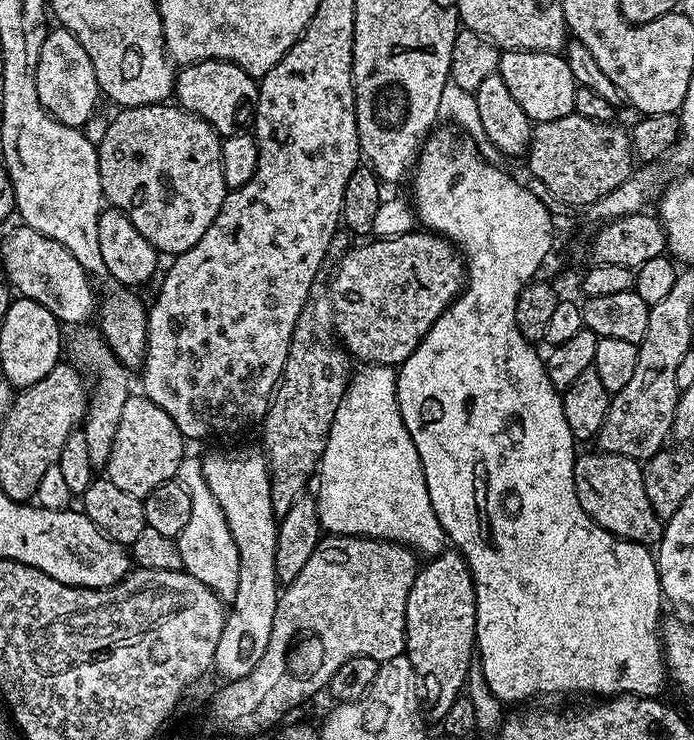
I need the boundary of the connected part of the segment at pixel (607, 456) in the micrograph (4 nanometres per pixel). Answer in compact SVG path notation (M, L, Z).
M591 450L577 455L576 465L572 471L574 490L582 510L598 526L606 529L611 536L621 536L623 540L633 540L639 544L656 546L664 532L660 516L654 514L650 498L646 498L641 461L631 460L629 456L619 456L609 452Z

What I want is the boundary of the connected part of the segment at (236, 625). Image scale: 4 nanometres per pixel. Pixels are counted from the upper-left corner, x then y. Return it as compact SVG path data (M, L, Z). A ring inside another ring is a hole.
M232 448L229 452L212 452L203 457L204 477L210 494L218 502L222 514L226 518L226 526L230 526L230 534L234 538L234 546L238 546L238 594L234 594L234 602L227 609L222 626L222 638L218 638L218 646L212 659L214 670L221 676L221 681L231 682L246 678L266 651L270 643L270 629L274 627L274 610L278 595L278 581L275 576L275 542L278 525L277 513L272 511L269 498L268 465L264 461L263 451L252 448Z

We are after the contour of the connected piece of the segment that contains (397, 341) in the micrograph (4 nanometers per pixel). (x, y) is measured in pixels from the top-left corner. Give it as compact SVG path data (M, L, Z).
M413 230L384 239L372 238L360 242L357 248L350 248L343 253L345 256L341 258L332 276L332 285L328 288L332 324L336 327L335 339L349 357L361 365L404 364L406 358L414 354L430 326L438 322L440 315L460 295L466 283L466 265L455 244L427 230Z

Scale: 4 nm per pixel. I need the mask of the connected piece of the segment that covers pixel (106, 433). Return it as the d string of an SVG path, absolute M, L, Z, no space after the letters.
M80 326L72 336L71 363L79 368L85 377L96 376L96 381L90 384L90 399L82 421L82 431L86 438L86 454L90 466L94 470L107 469L113 449L116 446L116 435L122 418L123 404L130 395L128 389L129 369L120 363L120 359L110 350L100 334L99 327Z

